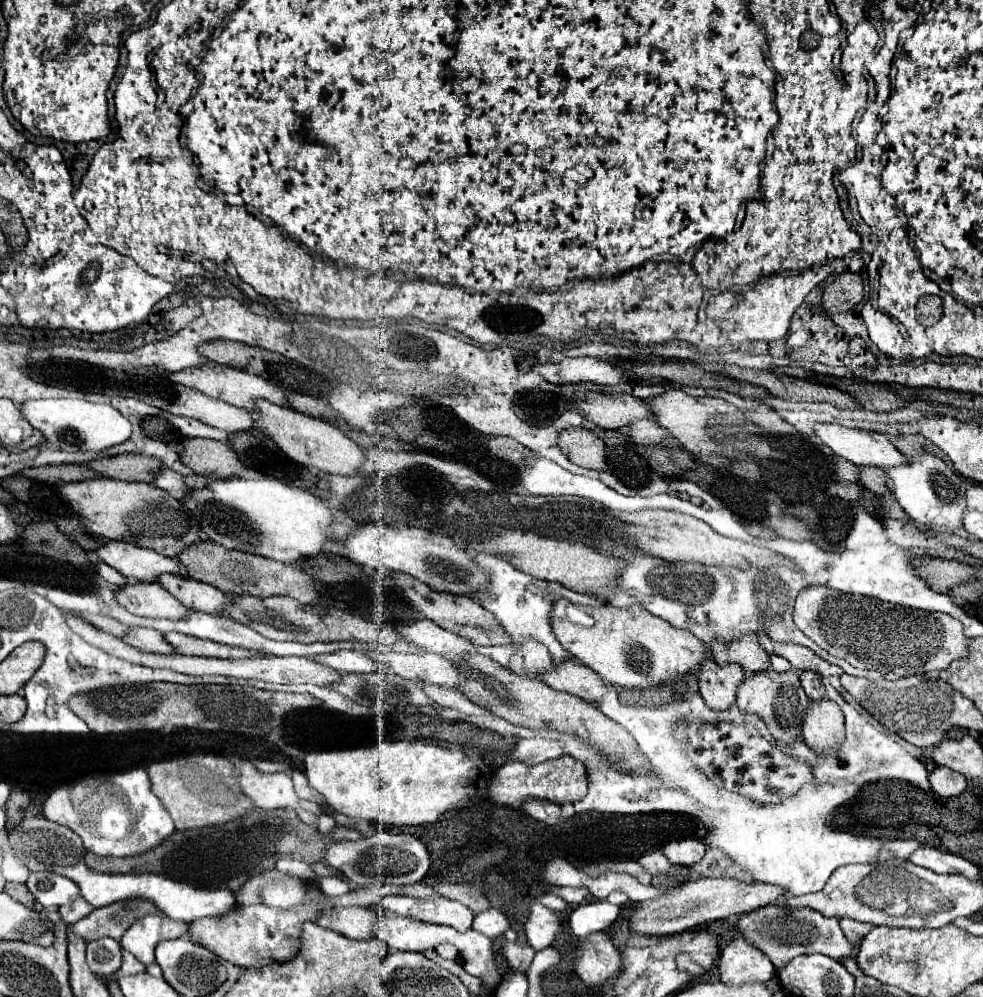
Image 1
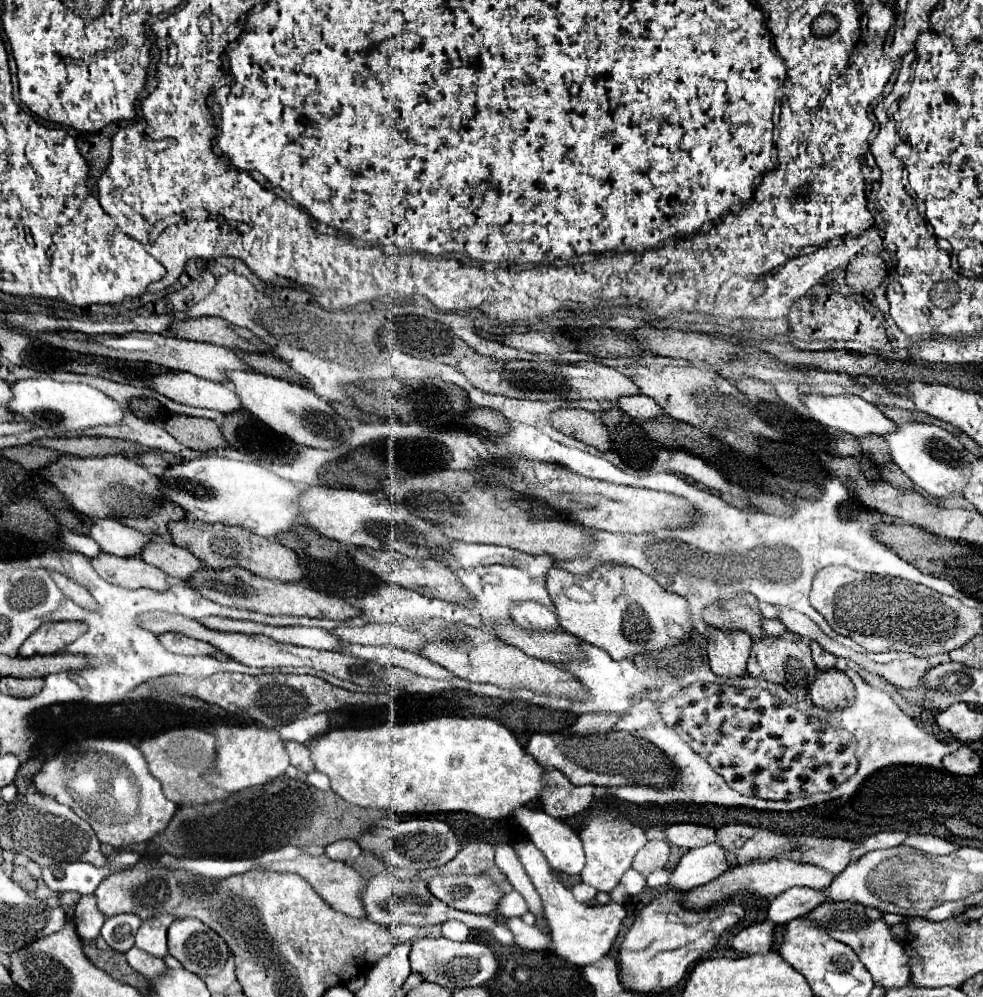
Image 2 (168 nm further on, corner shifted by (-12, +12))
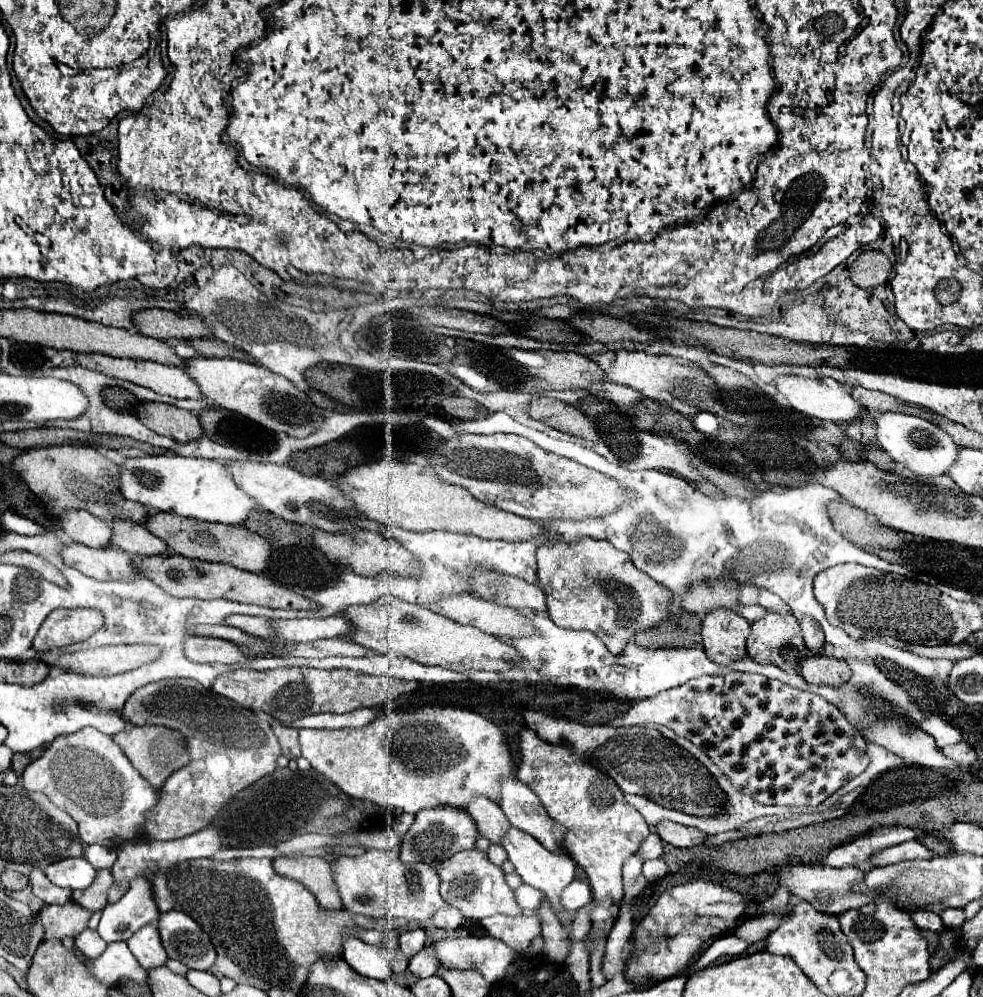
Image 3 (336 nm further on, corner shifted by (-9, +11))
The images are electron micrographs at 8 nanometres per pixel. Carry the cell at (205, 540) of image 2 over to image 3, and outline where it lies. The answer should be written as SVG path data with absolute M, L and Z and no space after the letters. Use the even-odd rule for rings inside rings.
M153 513L147 517L145 527L153 535L163 539L169 545L169 551L183 557L191 557L191 559L229 563L229 565L235 565L237 569L261 573L267 567L271 557L269 543L257 533L247 531L243 525L221 525L221 523L207 523L207 521L181 517L175 513Z

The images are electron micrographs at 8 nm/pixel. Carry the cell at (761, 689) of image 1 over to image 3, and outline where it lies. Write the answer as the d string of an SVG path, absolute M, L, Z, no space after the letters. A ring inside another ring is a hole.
M767 611L765 617L753 623L753 631L747 639L747 651L755 661L771 661L785 671L799 667L811 653L803 643L795 615L773 611Z

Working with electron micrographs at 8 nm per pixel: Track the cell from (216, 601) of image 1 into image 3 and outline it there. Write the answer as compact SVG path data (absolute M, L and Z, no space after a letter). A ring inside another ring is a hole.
M111 521L113 529L113 545L131 553L131 555L167 555L167 543L155 537L151 531L147 531L145 525L133 523L133 521Z

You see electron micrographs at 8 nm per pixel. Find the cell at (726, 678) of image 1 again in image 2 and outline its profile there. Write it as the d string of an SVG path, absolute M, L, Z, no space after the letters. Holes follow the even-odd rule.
M714 630L708 638L710 670L722 678L746 674L746 662L752 652L752 638L746 632Z

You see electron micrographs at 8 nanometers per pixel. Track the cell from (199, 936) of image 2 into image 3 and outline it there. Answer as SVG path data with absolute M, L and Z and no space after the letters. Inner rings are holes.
M183 911L161 913L157 929L171 959L201 971L207 971L215 963L215 949L209 935Z

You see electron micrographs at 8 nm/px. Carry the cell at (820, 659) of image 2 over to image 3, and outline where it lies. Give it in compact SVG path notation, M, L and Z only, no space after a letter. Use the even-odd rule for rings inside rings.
M803 617L801 619L801 631L803 631L803 639L805 639L805 645L821 655L823 653L823 643L825 643L825 635L823 635L823 629L817 621L813 621L813 617Z

